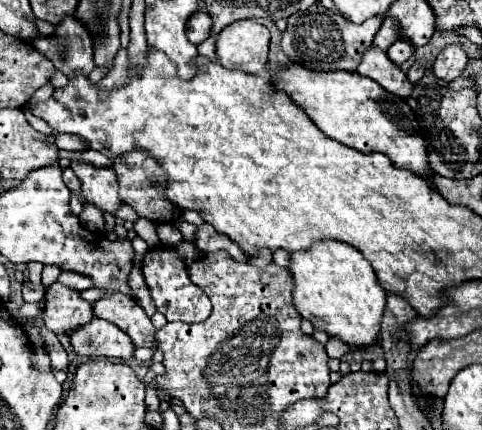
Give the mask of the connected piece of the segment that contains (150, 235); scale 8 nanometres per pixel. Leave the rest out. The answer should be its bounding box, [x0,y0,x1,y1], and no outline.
[135,218,159,248]

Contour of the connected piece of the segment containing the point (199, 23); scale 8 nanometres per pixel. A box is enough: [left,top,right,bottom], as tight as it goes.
[187,10,211,44]

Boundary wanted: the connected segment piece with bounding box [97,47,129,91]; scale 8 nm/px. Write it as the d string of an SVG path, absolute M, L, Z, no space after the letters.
M121 47L114 58L113 68L97 83L97 85L101 89L111 91L115 87L128 83L128 52Z

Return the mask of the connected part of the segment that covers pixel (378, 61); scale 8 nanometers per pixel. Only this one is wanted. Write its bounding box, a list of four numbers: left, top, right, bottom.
[357,46,413,98]

